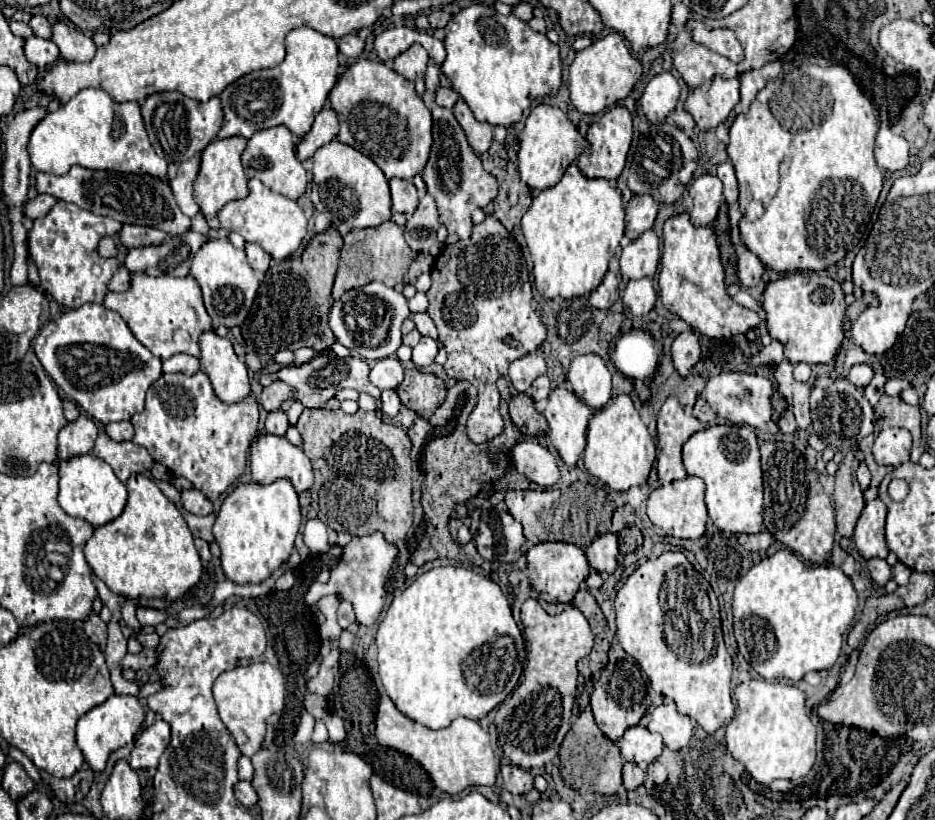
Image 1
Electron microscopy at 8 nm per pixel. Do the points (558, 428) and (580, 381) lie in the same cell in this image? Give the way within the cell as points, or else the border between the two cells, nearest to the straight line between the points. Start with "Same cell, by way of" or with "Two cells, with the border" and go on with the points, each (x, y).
Two cells, with the border (565, 382), (568, 383), (575, 391), (575, 394), (586, 405), (589, 405), (594, 410)

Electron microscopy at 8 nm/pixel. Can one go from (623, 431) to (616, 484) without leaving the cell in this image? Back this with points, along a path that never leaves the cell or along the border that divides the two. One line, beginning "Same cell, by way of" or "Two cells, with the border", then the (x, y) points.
Same cell, by way of (619, 443)

